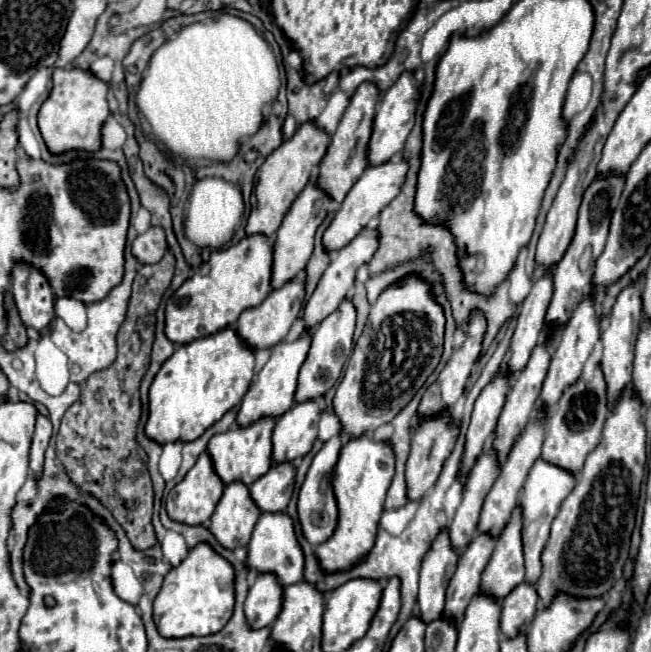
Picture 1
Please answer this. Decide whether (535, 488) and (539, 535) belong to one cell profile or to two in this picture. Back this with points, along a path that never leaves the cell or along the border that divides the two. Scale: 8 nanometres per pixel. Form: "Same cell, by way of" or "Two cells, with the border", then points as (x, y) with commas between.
Same cell, by way of (542, 530)

